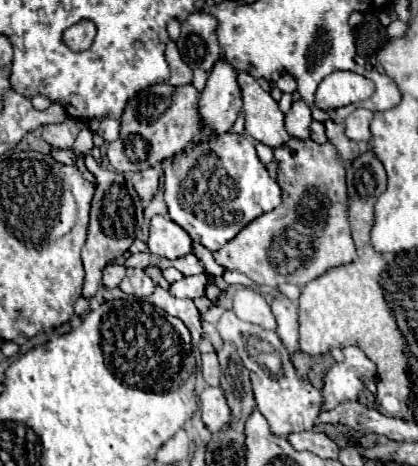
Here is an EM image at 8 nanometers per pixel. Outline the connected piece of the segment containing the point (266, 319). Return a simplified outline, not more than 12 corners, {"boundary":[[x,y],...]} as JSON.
{"boundary":[[252,287],[234,291],[232,309],[242,321],[276,329],[266,297]]}

